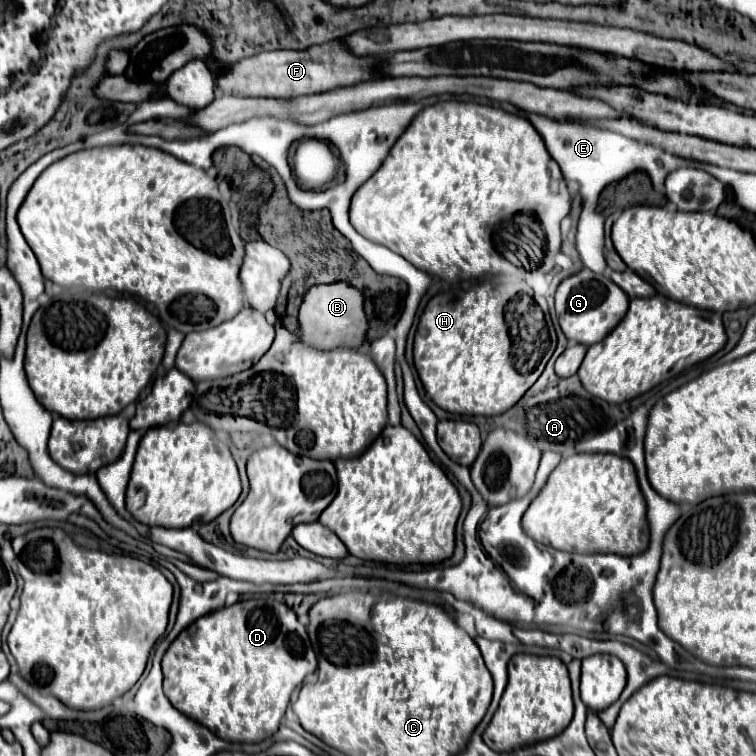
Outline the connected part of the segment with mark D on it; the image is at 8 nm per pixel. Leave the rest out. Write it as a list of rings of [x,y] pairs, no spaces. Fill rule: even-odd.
[[[249,599],[221,607],[179,633],[163,655],[163,689],[175,709],[209,727],[217,737],[237,743],[259,743],[279,729],[293,689],[315,669],[317,657],[297,615],[275,599]]]

